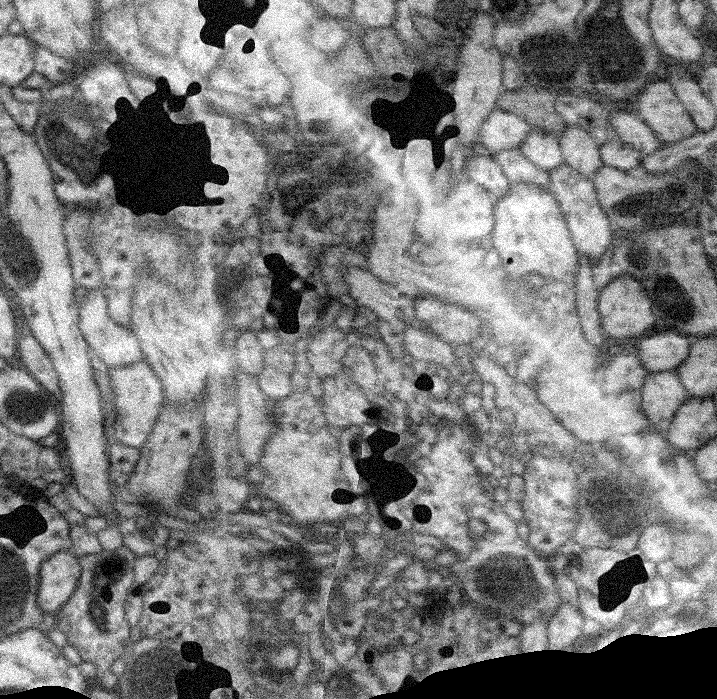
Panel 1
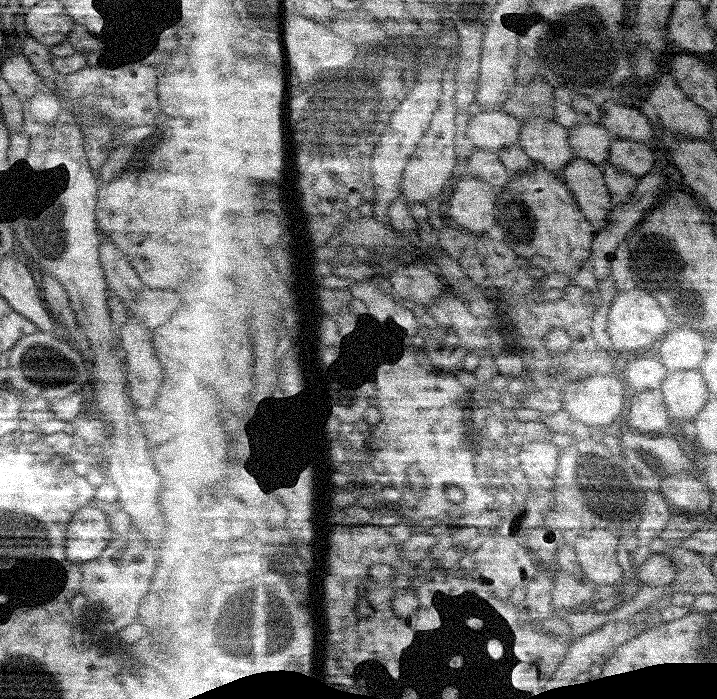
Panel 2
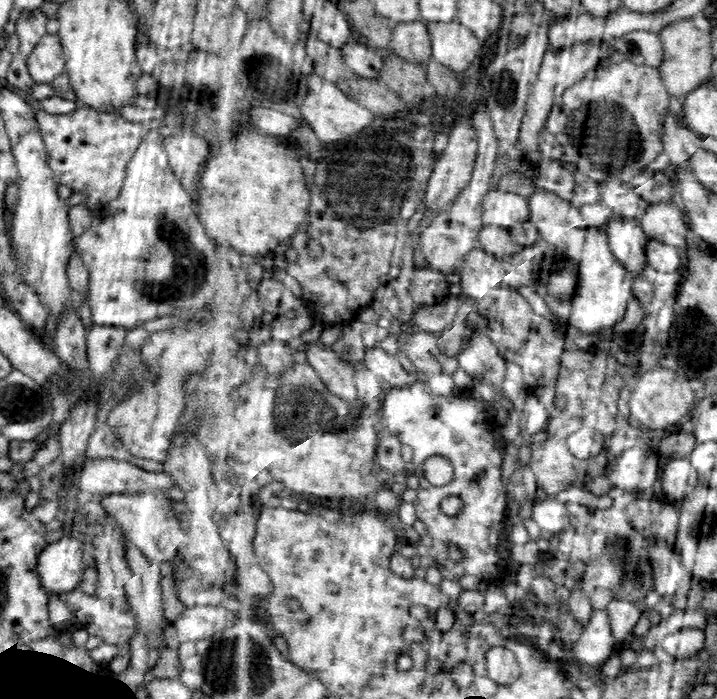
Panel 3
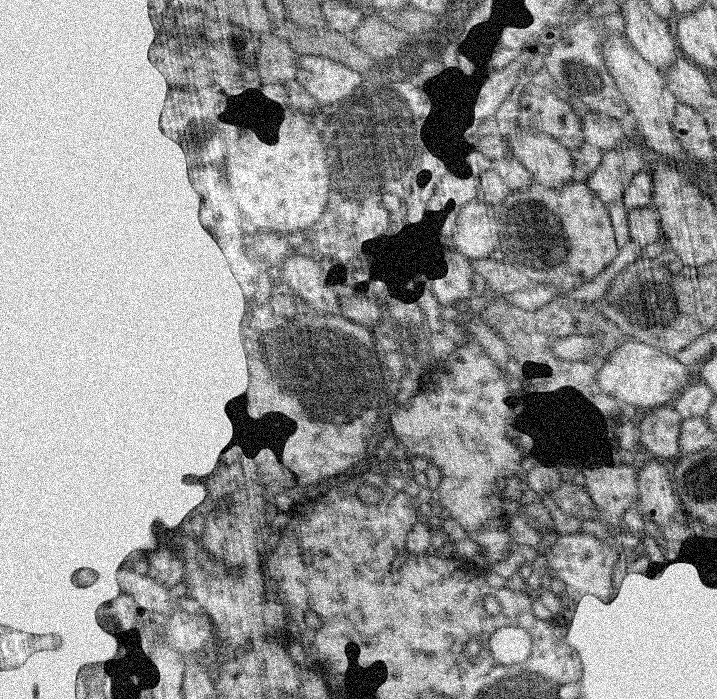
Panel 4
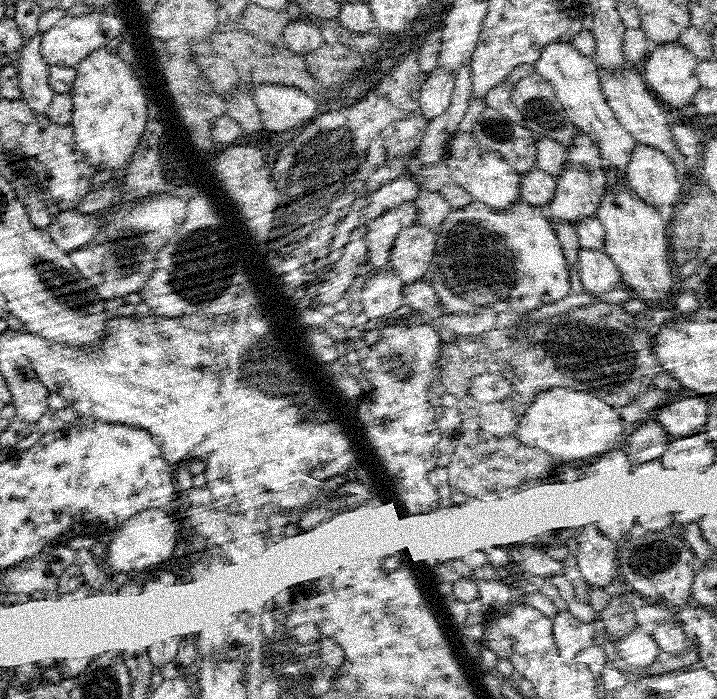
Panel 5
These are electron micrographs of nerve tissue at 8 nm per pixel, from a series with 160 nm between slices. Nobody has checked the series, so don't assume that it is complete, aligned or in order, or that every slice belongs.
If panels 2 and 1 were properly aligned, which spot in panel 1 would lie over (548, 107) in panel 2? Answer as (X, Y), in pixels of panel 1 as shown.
(533, 102)

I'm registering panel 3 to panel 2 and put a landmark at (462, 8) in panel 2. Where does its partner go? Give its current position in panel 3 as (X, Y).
(492, 91)

